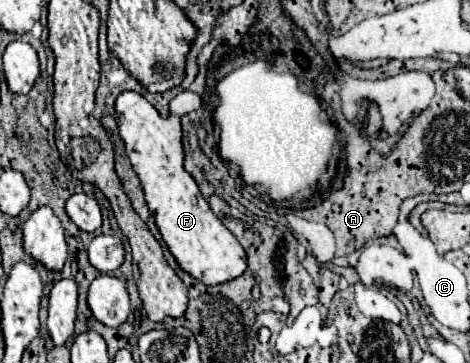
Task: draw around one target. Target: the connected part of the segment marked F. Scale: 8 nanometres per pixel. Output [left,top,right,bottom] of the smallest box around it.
[115,92,247,286]

